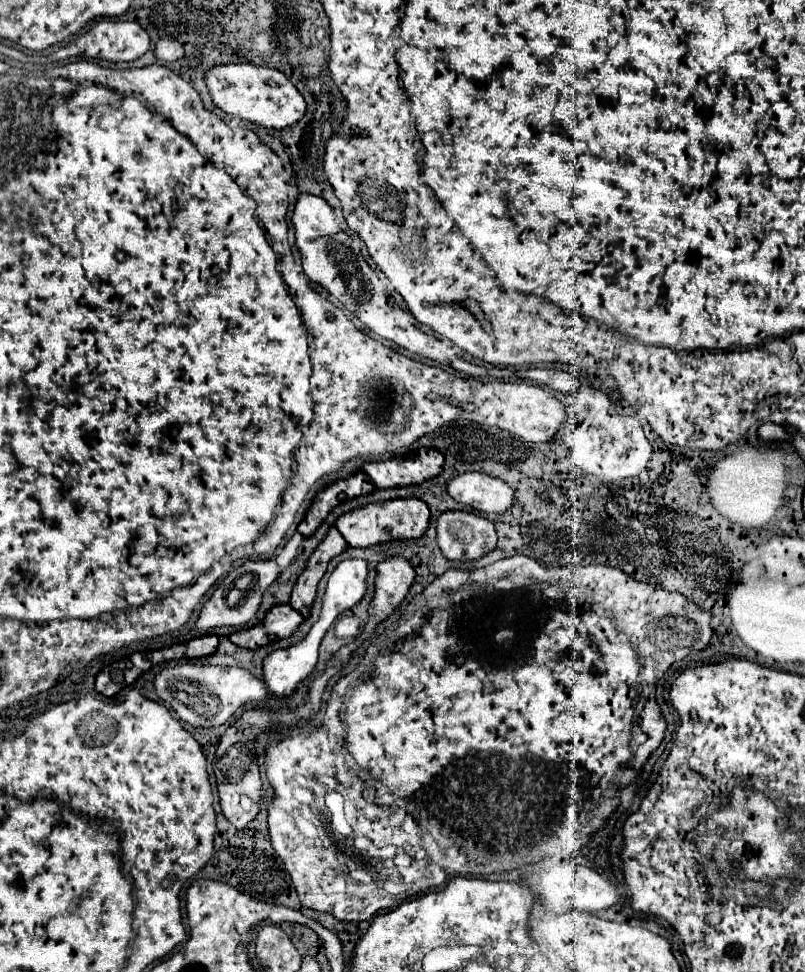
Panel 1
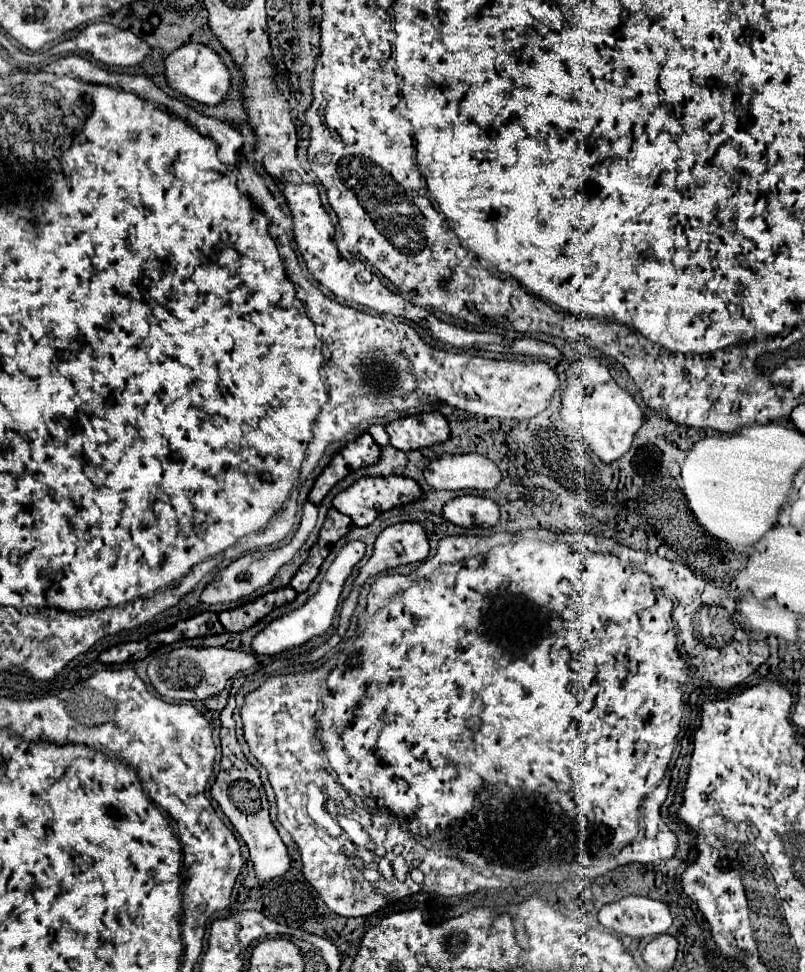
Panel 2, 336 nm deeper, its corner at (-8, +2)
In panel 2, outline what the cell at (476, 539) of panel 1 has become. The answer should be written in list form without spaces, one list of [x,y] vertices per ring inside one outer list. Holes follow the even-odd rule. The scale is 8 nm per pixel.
[[[465,494],[449,500],[443,506],[443,518],[461,528],[469,528],[469,526],[491,528],[499,520],[499,508],[489,498]]]

